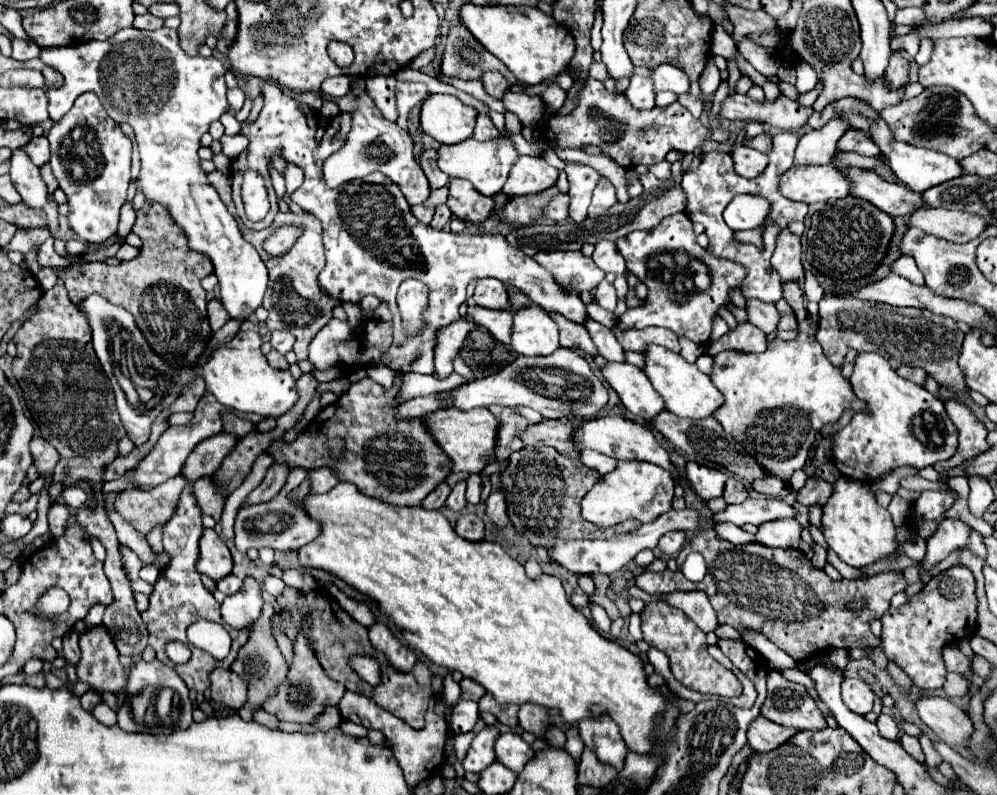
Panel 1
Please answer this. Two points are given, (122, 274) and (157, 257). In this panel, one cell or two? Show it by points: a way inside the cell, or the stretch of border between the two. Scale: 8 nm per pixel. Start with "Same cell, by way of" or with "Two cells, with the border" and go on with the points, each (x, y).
Same cell, by way of (128, 267)

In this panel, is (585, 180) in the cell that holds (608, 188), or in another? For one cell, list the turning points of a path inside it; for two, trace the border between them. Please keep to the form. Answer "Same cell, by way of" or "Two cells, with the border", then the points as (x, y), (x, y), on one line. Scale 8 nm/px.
Two cells, with the border (587, 217), (588, 207), (590, 206), (592, 200), (592, 193), (594, 192), (594, 189), (597, 187), (597, 184), (602, 179)

